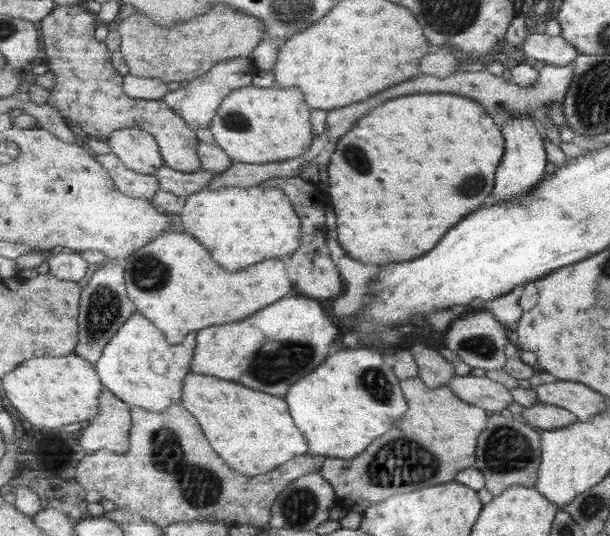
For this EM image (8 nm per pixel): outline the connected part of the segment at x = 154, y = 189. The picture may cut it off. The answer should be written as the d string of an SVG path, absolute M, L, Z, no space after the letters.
M116 153L96 154L96 160L106 167L115 185L125 195L152 200L161 191L156 175L143 175L143 172L128 168Z

